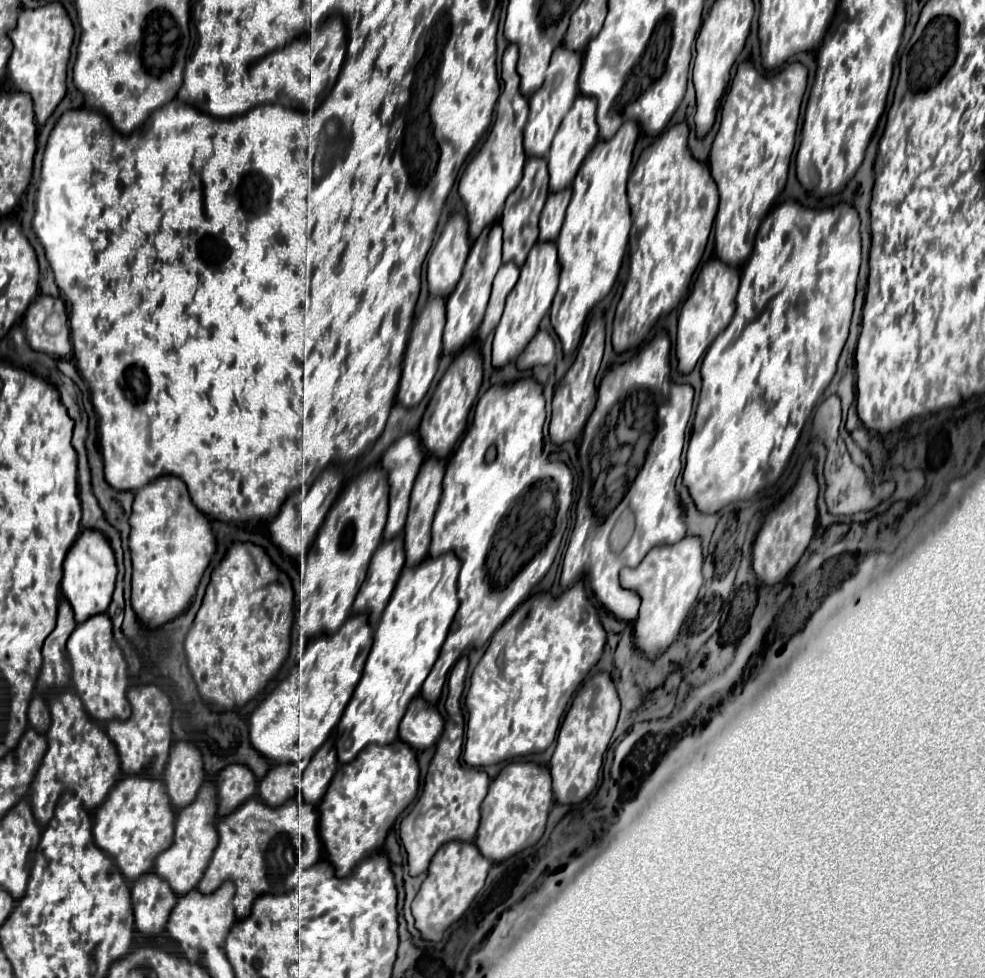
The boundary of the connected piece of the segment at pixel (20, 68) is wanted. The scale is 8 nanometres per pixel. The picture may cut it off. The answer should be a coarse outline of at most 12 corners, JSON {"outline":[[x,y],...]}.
{"outline":[[60,2],[22,10],[8,74],[44,124],[66,94],[74,26]]}

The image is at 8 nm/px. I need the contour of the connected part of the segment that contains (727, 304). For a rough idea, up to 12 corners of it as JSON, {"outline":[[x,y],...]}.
{"outline":[[710,260],[678,316],[688,374],[732,320],[740,270]]}

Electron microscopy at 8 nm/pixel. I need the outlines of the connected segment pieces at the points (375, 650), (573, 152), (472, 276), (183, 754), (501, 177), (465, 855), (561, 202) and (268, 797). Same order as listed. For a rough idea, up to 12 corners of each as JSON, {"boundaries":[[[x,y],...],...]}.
{"boundaries":[[[452,552],[404,566],[338,722],[390,744],[458,610]],[[578,96],[548,156],[550,190],[572,184],[598,140],[596,100]],[[496,220],[474,242],[446,300],[444,354],[460,352],[482,324],[502,266]],[[192,742],[170,748],[164,784],[174,808],[188,806],[206,774]],[[518,46],[502,56],[488,138],[458,182],[470,238],[502,212],[526,160]],[[472,842],[440,846],[412,902],[438,942],[468,910],[492,862]],[[572,190],[550,194],[540,214],[540,242],[556,240]],[[274,764],[258,784],[268,806],[296,794],[296,764]]]}

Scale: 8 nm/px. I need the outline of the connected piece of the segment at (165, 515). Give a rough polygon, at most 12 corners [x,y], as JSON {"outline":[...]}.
{"outline":[[176,476],[130,516],[132,608],[150,628],[196,594],[214,550]]}

